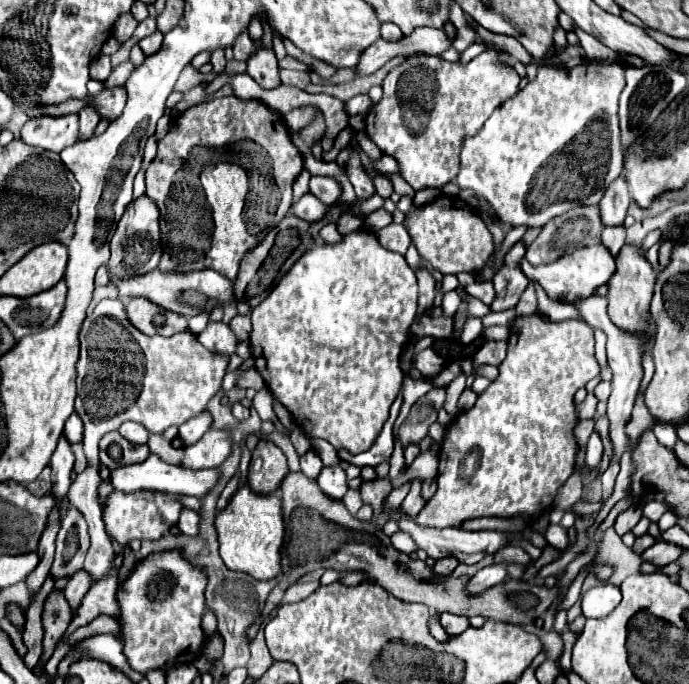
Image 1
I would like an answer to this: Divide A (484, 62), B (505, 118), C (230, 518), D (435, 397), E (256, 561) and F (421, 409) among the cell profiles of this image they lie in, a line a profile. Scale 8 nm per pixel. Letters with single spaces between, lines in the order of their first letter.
A
B
C E
D F

